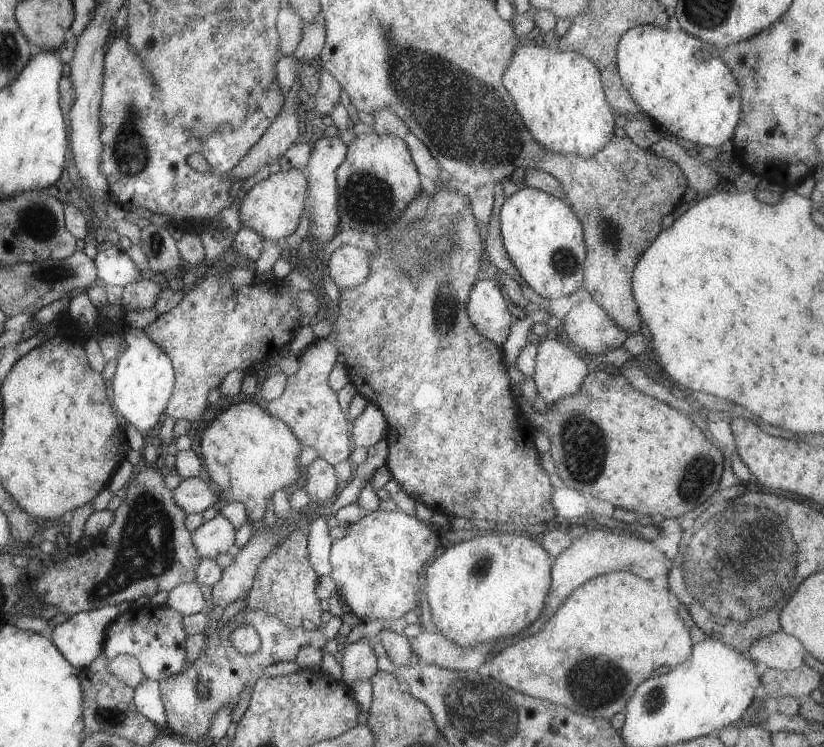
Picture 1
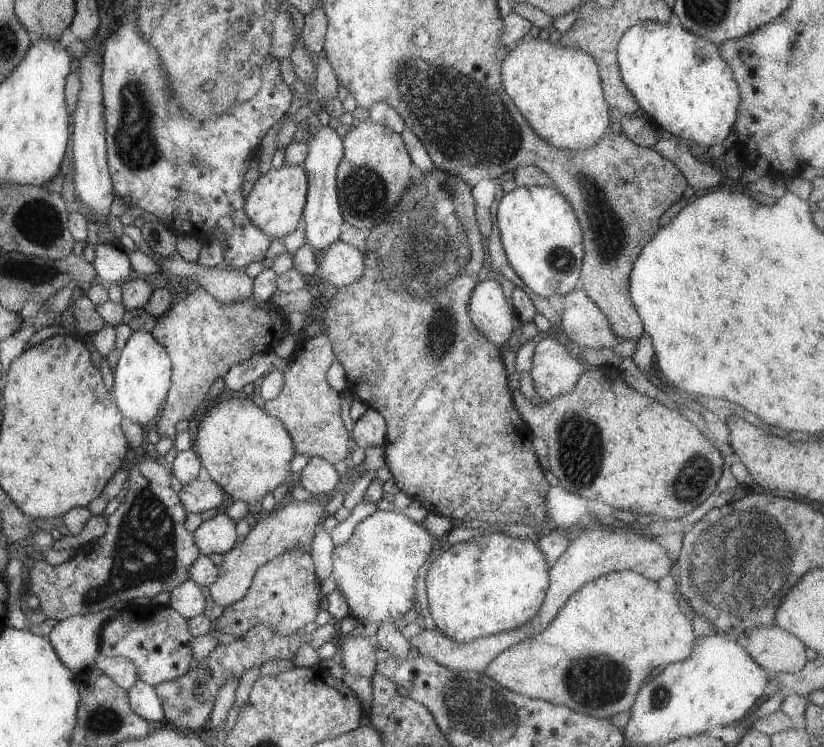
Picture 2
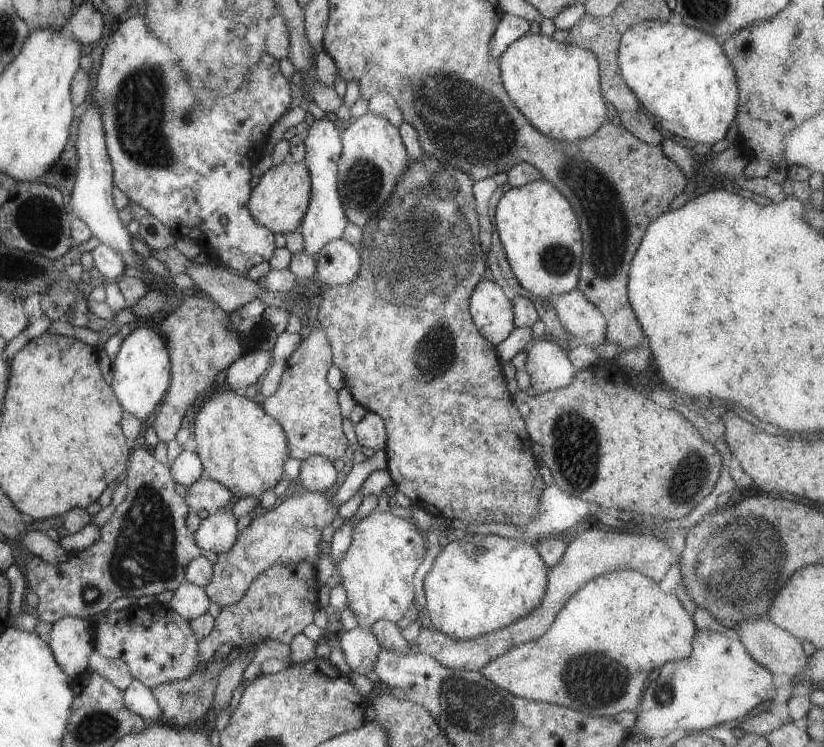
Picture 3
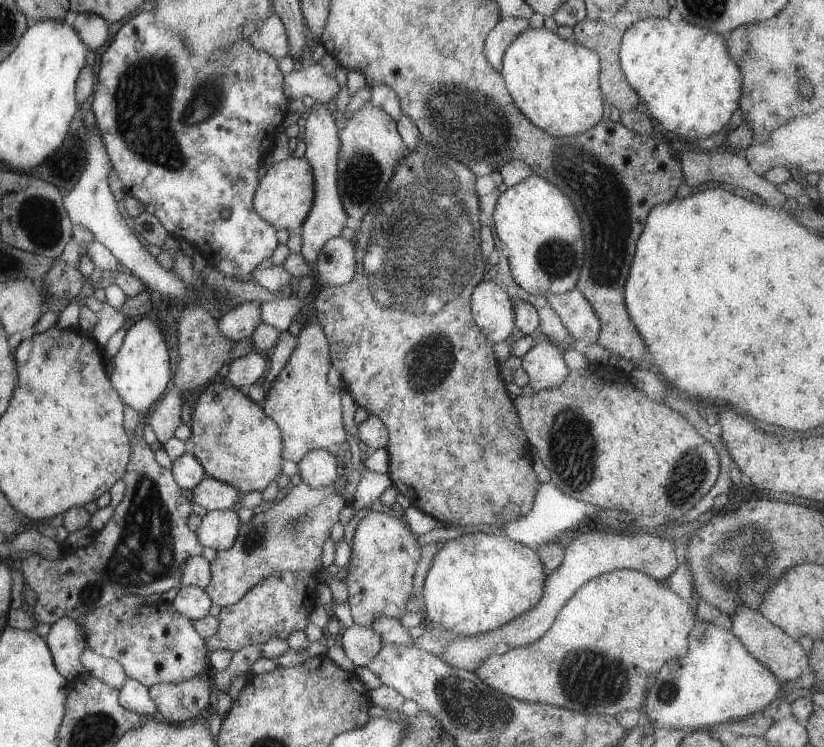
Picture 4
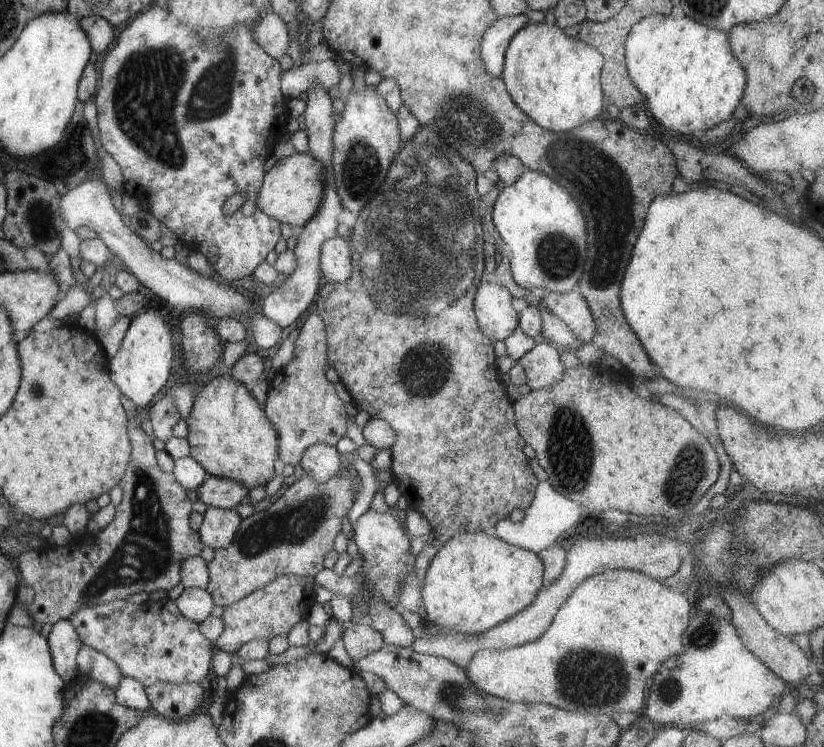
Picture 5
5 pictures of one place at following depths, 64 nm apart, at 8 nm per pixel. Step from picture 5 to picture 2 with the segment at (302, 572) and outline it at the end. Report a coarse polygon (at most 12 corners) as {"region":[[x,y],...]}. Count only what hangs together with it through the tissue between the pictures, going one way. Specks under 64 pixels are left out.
{"region":[[314,496],[287,497],[252,520],[222,554],[207,587],[224,608],[243,598],[257,568],[299,544],[328,514]]}

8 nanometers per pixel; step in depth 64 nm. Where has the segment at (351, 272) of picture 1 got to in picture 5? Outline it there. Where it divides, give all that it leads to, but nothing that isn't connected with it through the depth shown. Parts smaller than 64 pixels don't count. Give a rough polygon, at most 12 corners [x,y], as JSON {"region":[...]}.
{"region":[[337,236],[320,248],[319,272],[328,282],[351,274],[349,242]]}

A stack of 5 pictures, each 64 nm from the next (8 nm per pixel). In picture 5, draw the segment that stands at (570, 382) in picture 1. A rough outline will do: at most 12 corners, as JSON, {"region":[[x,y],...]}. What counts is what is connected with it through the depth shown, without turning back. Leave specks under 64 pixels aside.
{"region":[[534,344],[518,358],[530,390],[557,384],[559,352]]}

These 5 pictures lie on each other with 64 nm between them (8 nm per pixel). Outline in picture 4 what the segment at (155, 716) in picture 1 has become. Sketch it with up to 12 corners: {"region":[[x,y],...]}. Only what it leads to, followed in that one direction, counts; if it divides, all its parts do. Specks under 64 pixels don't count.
{"region":[[127,679],[118,703],[144,718],[157,716],[148,688]]}

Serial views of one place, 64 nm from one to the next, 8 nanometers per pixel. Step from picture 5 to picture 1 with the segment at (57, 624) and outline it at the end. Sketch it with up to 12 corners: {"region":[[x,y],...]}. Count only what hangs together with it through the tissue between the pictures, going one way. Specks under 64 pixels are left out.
{"region":[[119,606],[77,612],[48,637],[75,670],[102,652]]}

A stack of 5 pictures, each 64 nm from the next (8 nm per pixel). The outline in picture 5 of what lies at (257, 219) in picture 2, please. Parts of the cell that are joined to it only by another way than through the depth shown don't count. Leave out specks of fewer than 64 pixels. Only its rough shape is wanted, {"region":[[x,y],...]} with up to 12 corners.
{"region":[[309,151],[275,161],[259,210],[303,226],[321,202],[323,164]]}

